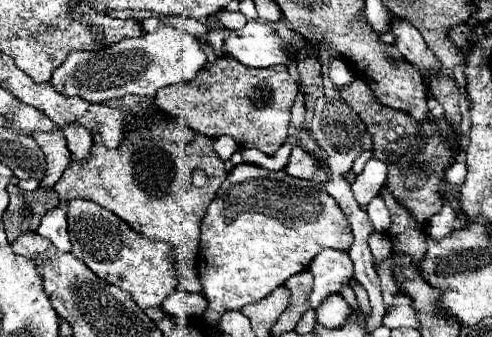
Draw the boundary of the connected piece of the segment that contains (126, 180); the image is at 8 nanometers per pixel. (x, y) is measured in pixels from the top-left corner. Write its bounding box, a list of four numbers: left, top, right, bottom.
[54,127,226,293]

